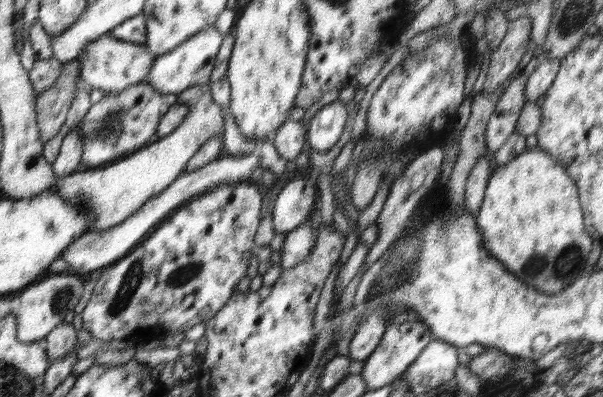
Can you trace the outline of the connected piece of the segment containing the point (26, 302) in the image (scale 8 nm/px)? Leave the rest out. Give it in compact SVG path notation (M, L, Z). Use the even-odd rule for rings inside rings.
M52 273L47 278L41 279L34 285L29 285L28 289L23 290L19 296L20 306L16 311L18 325L18 338L25 344L43 340L50 335L51 331L56 328L58 323L64 321L64 315L68 311L73 311L78 305L78 299L82 297L82 281L76 275L70 273Z

